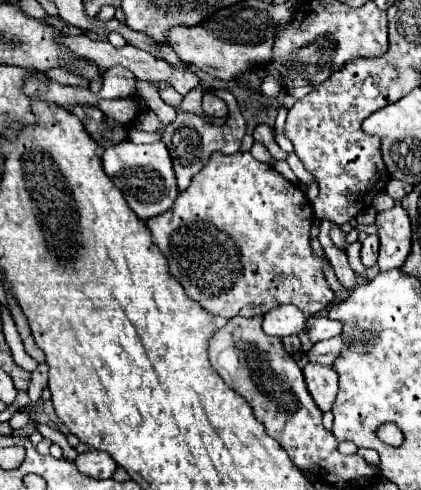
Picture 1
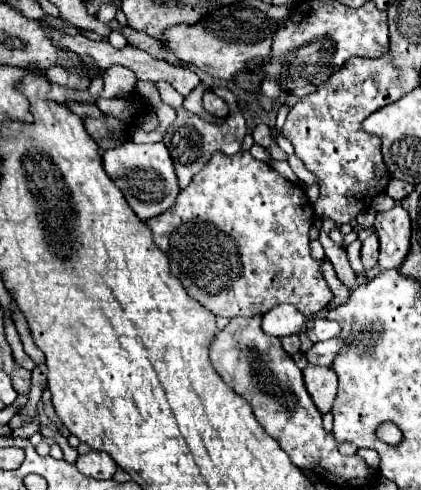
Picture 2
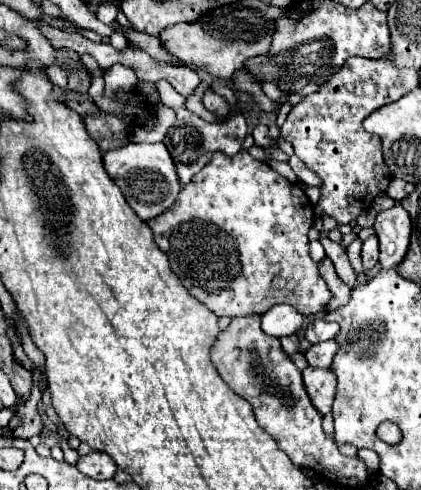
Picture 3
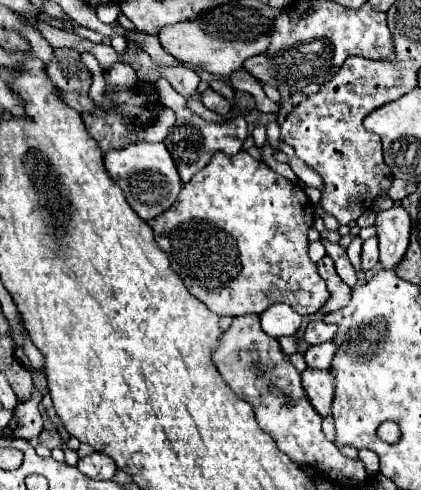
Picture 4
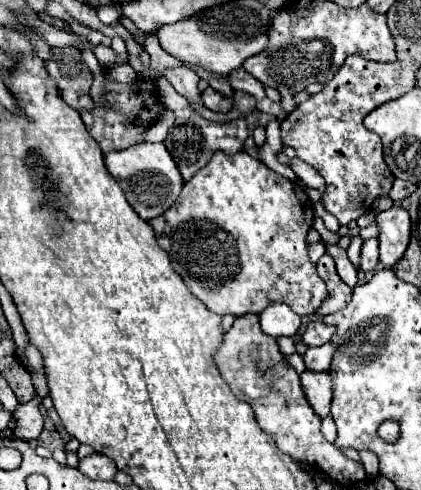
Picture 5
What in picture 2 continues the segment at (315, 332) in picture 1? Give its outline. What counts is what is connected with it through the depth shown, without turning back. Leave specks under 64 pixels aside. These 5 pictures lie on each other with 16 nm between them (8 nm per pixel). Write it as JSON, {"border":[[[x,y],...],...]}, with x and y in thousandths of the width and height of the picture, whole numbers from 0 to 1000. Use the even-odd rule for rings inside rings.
{"border":[[[746,649],[732,657],[732,669],[727,669],[727,686],[741,702],[765,698],[765,694],[784,694],[803,682],[808,682],[808,661],[774,653],[774,649]]]}

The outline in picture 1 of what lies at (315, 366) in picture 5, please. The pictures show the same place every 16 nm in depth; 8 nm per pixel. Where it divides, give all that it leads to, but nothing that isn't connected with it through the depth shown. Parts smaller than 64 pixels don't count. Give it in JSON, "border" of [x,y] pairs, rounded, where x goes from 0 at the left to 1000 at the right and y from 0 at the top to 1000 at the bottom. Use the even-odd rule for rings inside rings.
{"border":[[[798,686],[798,690],[789,690],[789,694],[770,694],[770,698],[760,698],[760,702],[746,702],[746,706],[732,714],[727,727],[732,727],[732,735],[746,739],[746,743],[784,747],[784,743],[798,735],[798,727],[808,722],[812,706],[817,706],[817,694],[812,694],[808,686]]]}

